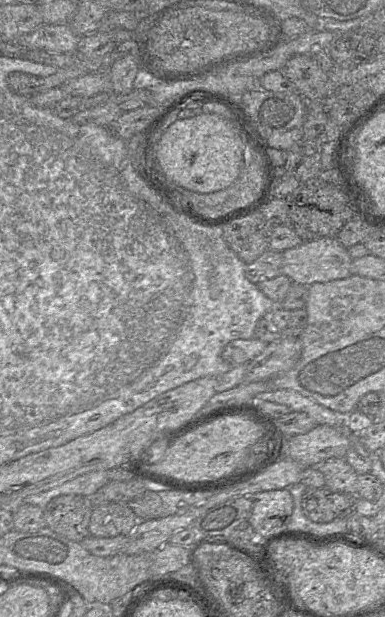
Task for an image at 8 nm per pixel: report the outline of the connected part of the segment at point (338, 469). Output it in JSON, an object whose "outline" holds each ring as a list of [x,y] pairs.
{"outline":[[[328,458],[317,467],[325,476],[326,487],[333,491],[355,495],[357,472],[345,458]]]}

